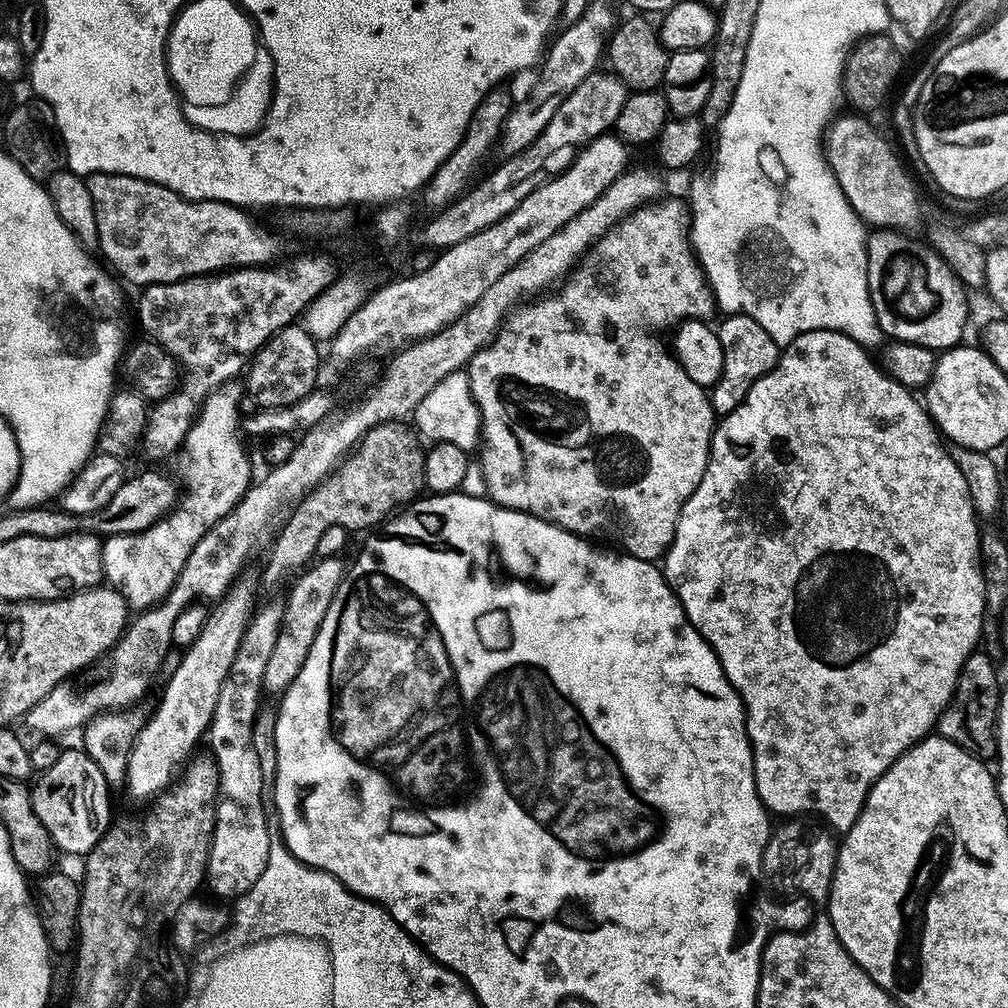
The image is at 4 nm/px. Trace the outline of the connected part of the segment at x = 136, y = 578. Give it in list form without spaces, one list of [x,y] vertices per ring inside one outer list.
[[[229,382],[211,392],[201,405],[192,429],[186,434],[182,445],[184,482],[188,486],[185,500],[183,497],[182,503],[154,526],[134,534],[109,536],[103,541],[104,580],[123,594],[129,609],[143,610],[164,599],[174,586],[192,547],[241,500],[253,483],[248,456],[239,444],[242,440],[238,433],[242,422],[239,410],[242,388],[238,385]]]

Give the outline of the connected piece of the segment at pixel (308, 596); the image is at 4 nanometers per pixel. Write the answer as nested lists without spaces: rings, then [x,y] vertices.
[[[340,556],[317,559],[311,567],[301,571],[291,581],[293,584],[288,592],[288,600],[283,601],[284,613],[280,619],[278,642],[274,642],[274,651],[270,653],[270,658],[266,662],[263,687],[265,693],[283,694],[294,682],[294,678],[298,678],[298,670],[302,670],[306,654],[310,654],[310,646],[314,646],[314,638],[318,638],[322,618],[326,618],[326,610],[330,610],[330,602],[334,602],[334,594],[344,581],[346,564],[342,561]]]

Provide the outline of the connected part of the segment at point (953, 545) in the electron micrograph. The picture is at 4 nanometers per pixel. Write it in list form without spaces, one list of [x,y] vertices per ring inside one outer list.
[[[814,330],[794,338],[780,353],[780,361],[772,367],[771,372],[767,372],[746,394],[743,404],[739,404],[729,416],[723,417],[717,423],[712,433],[712,449],[708,455],[708,465],[706,474],[702,474],[702,482],[698,482],[698,490],[690,494],[690,498],[682,506],[682,514],[678,518],[676,527],[676,536],[672,539],[672,544],[668,551],[662,557],[662,571],[665,580],[672,588],[672,593],[680,600],[680,605],[684,608],[684,615],[688,617],[689,622],[702,634],[702,638],[714,650],[726,678],[734,686],[736,693],[740,695],[740,701],[744,704],[746,719],[748,721],[748,740],[752,743],[752,761],[754,762],[754,774],[756,775],[756,789],[760,795],[760,800],[769,813],[776,812],[780,818],[800,818],[807,812],[813,812],[816,816],[821,816],[836,834],[843,834],[854,826],[858,814],[868,797],[868,791],[886,774],[886,770],[892,765],[892,762],[901,756],[906,749],[923,740],[937,727],[940,715],[944,712],[944,707],[950,702],[952,692],[956,688],[956,679],[960,677],[962,666],[971,652],[977,651],[981,643],[984,630],[984,621],[986,613],[984,610],[984,579],[980,573],[980,530],[981,525],[976,524],[978,513],[976,505],[970,498],[970,490],[966,486],[966,478],[962,478],[962,473],[958,471],[958,466],[954,466],[954,458],[950,458],[948,448],[940,445],[942,441],[941,433],[936,424],[933,423],[931,416],[928,415],[925,405],[915,400],[913,393],[905,388],[903,384],[892,379],[891,375],[883,367],[880,368],[871,360],[869,349],[864,348],[854,338],[850,338],[841,332],[831,332],[830,330]]]

